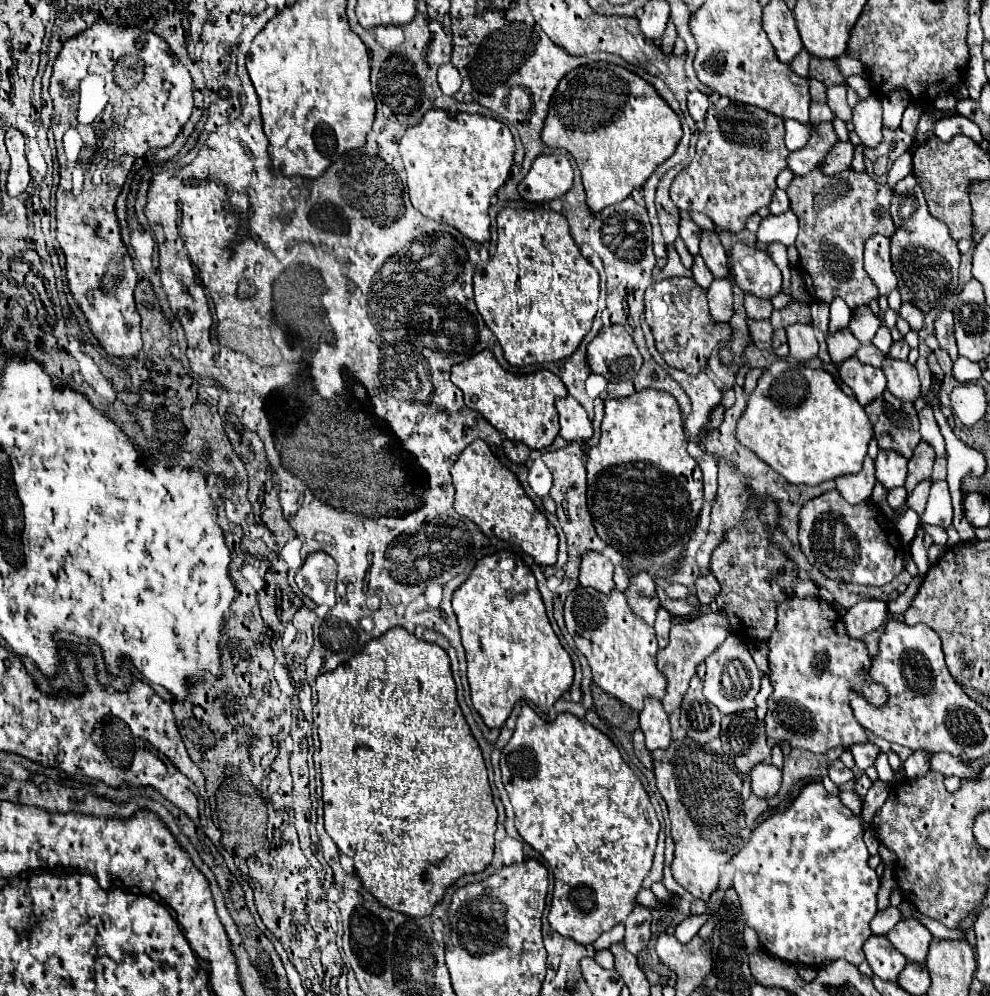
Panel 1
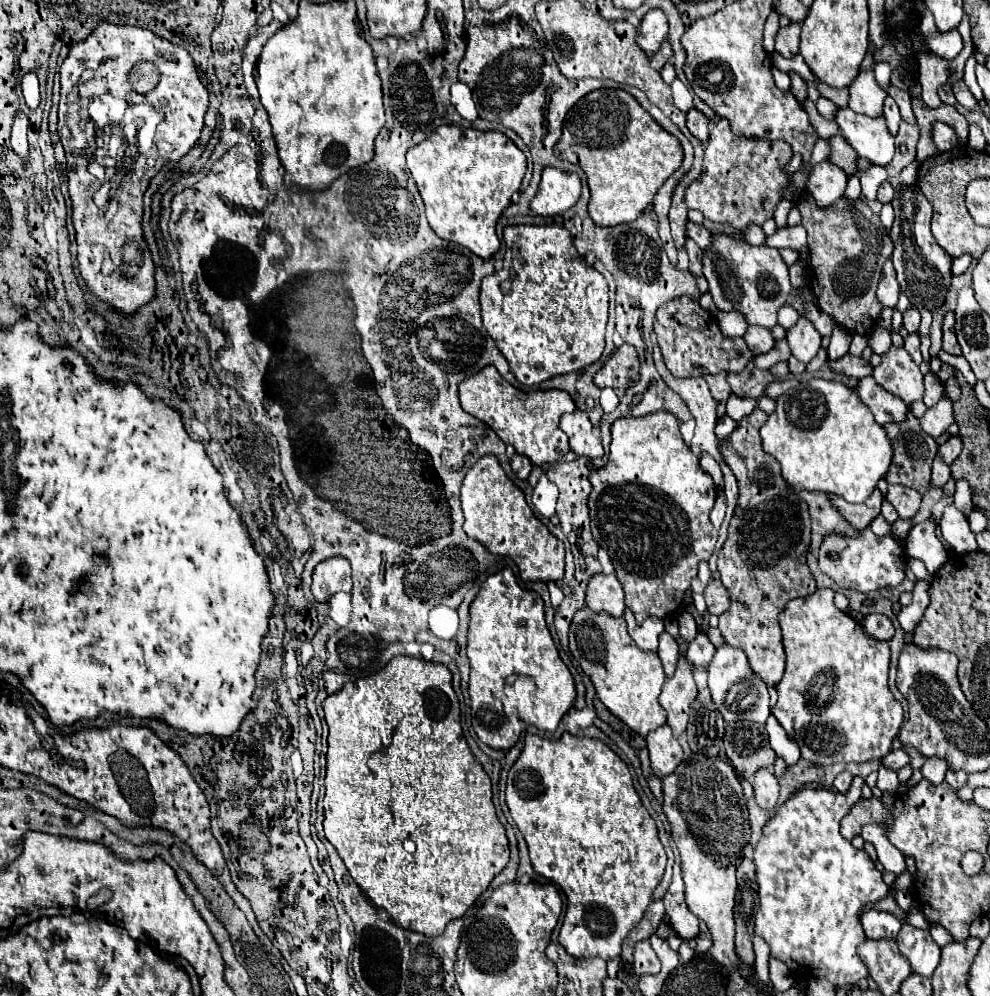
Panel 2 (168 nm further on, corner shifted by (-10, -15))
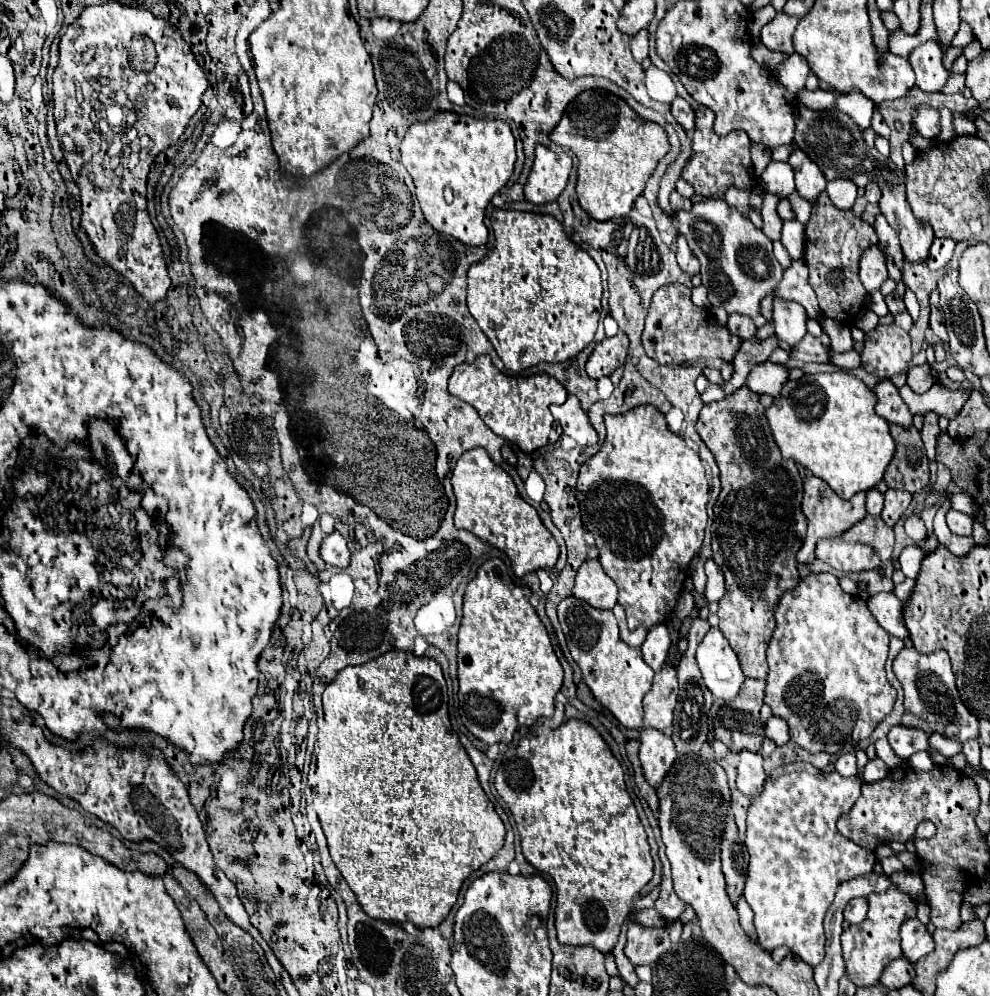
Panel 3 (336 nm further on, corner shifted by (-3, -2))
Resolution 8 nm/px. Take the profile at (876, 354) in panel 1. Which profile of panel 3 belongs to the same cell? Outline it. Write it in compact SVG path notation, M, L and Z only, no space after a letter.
M804 335L800 343L796 343L790 349L790 361L800 361L800 363L828 363L828 351L830 347L824 347L820 339L812 335Z

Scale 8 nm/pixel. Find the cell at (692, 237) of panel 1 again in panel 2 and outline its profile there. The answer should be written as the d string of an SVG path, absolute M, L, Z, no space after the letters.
M687 238L685 250L689 254L689 272L695 276L703 276L703 272L701 272L703 270L703 250L691 238Z

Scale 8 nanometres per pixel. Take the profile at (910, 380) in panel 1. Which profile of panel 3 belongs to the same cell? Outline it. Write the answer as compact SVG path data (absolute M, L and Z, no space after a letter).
M878 325L874 331L866 333L864 349L862 349L862 367L878 379L890 379L908 369L908 361L912 359L910 335L898 325Z

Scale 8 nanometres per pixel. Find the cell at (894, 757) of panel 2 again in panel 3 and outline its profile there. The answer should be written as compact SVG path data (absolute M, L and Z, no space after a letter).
M894 725L890 729L890 733L888 733L888 741L890 741L894 753L898 757L902 757L902 759L908 759L908 757L912 757L918 751L926 751L936 765L944 765L946 763L946 757L930 747L928 735L920 727Z

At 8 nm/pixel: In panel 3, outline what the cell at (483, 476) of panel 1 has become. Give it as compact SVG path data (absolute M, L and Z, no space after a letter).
M482 447L464 451L452 471L452 487L456 497L454 525L504 551L516 577L536 569L554 567L558 561L558 543L540 521L536 509L518 495L512 477L502 467L498 467Z

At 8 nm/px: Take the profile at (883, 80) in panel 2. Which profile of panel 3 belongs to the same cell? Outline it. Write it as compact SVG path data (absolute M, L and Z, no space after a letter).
M962 21L962 23L960 23L958 33L956 33L956 37L954 37L954 47L964 47L964 45L968 45L968 43L973 40L974 34L972 28Z

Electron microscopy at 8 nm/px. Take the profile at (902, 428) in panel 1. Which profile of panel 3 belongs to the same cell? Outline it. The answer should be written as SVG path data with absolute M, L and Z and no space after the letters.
M890 425L890 431L896 441L896 455L888 465L884 481L890 489L902 489L914 495L930 481L928 457L920 433L916 427L904 431L896 425Z

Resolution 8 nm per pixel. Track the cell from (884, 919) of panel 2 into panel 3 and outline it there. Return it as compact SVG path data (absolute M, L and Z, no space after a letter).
M860 897L860 899L852 899L846 909L844 909L844 919L850 921L852 925L858 925L866 919L866 913L868 913L868 907L866 907L866 899Z

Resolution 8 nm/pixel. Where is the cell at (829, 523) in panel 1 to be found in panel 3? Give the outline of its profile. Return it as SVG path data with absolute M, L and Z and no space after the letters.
M822 539L816 547L816 557L844 573L876 569L880 565L880 559L872 547L864 547L864 543L846 543L840 539Z

